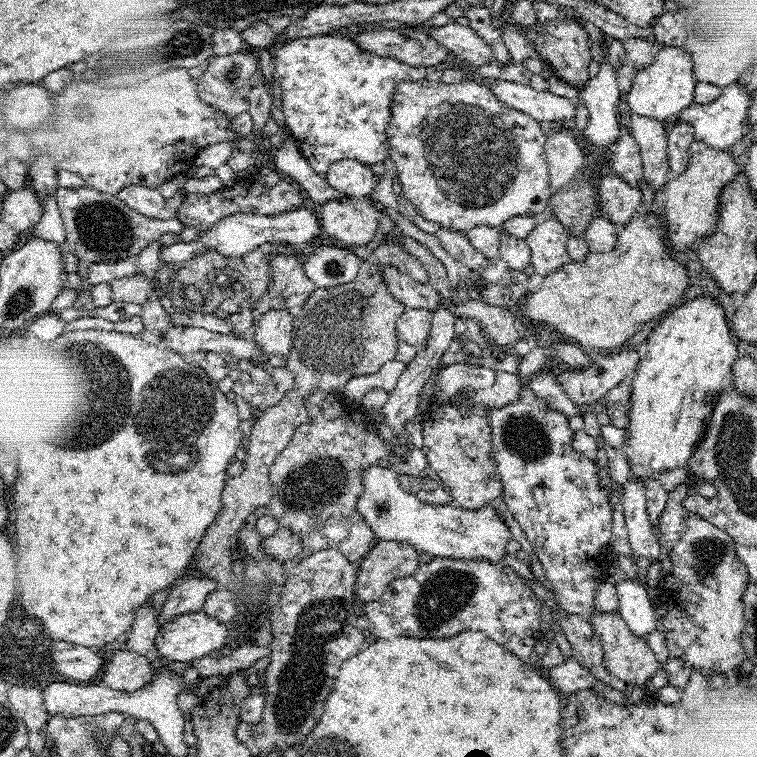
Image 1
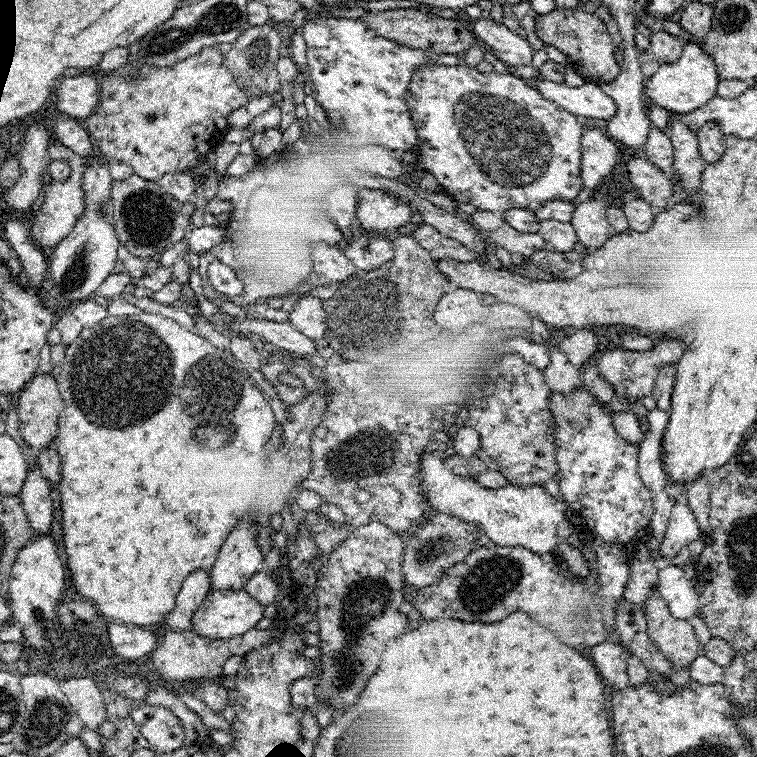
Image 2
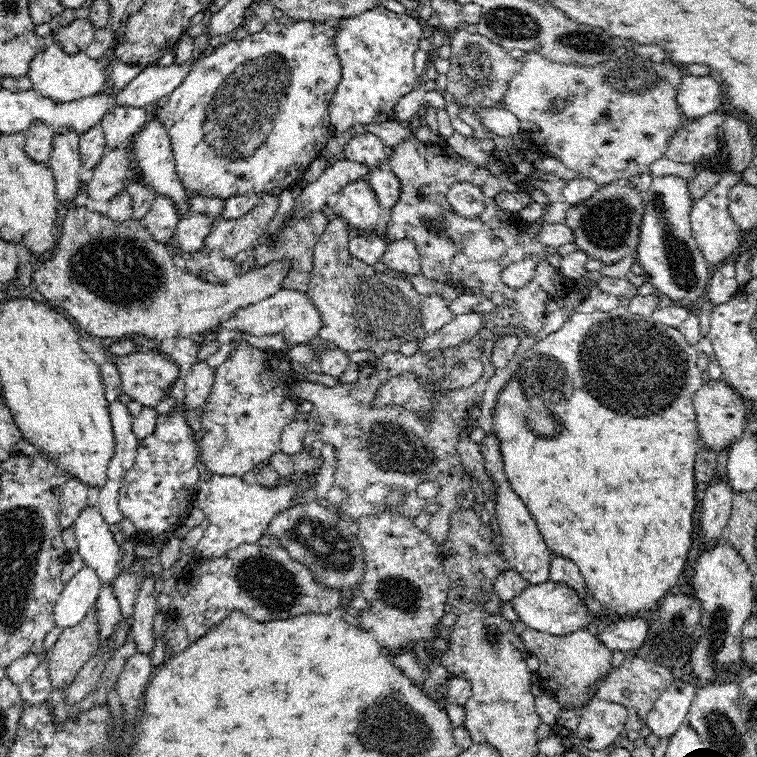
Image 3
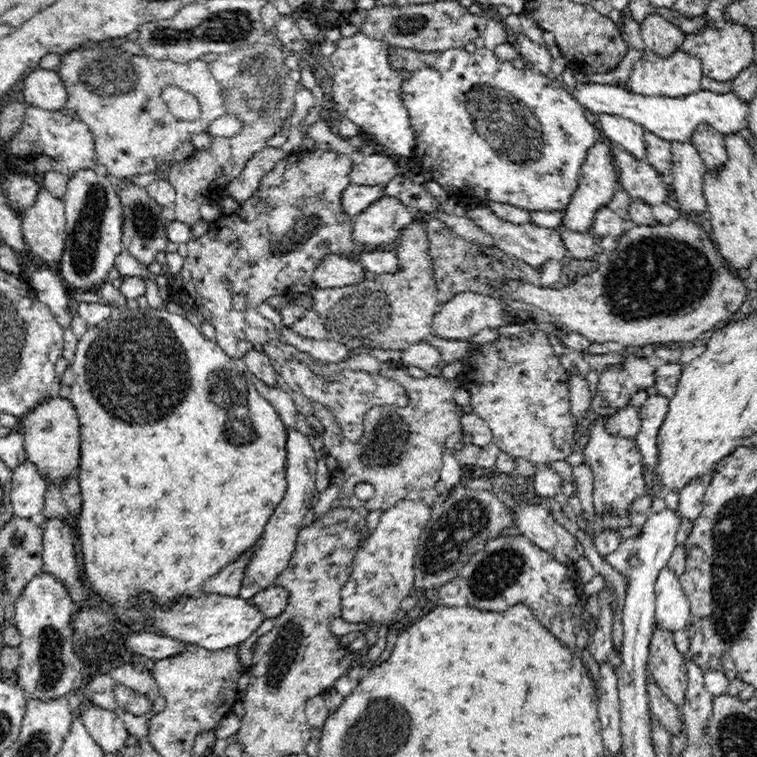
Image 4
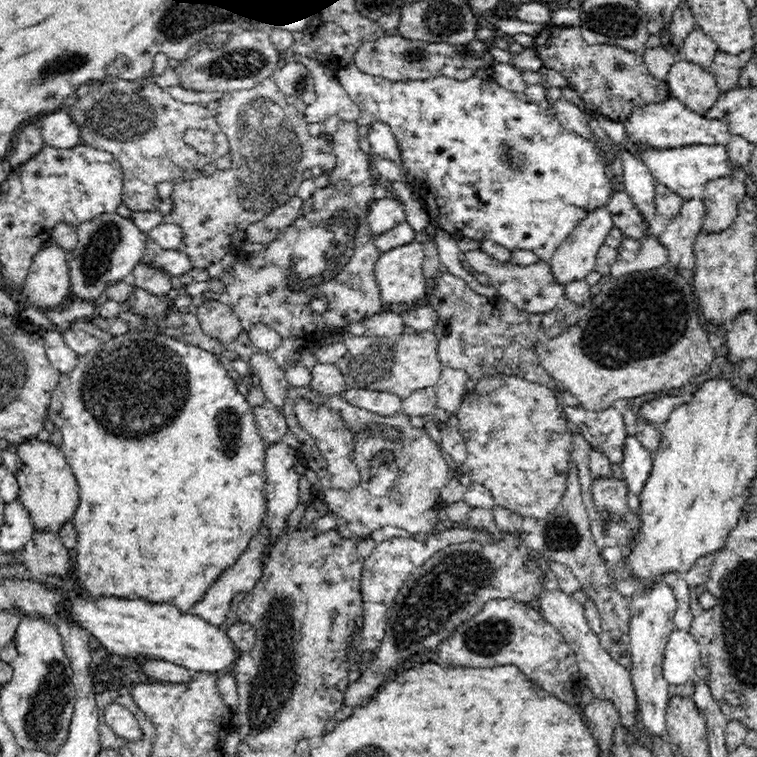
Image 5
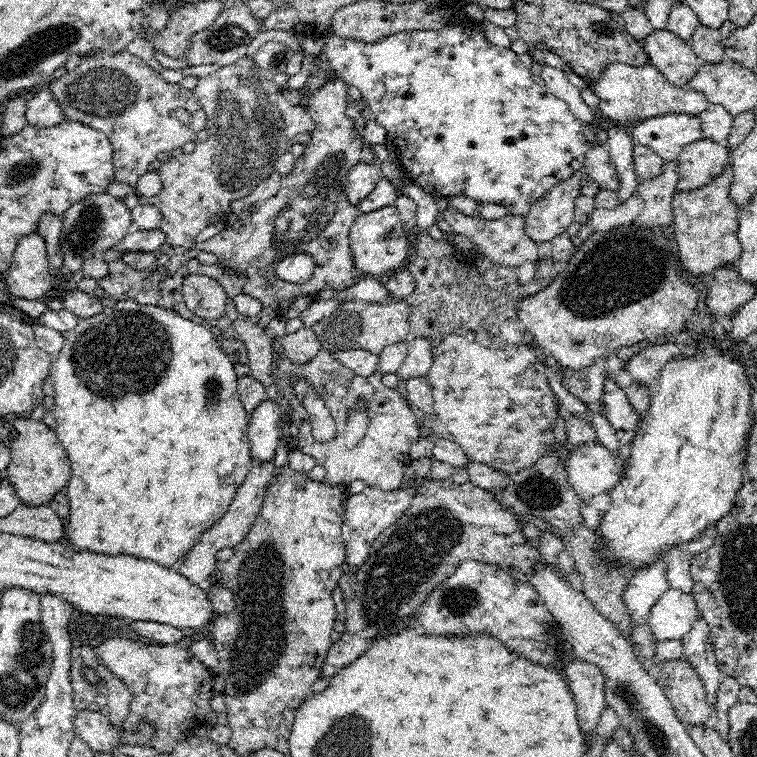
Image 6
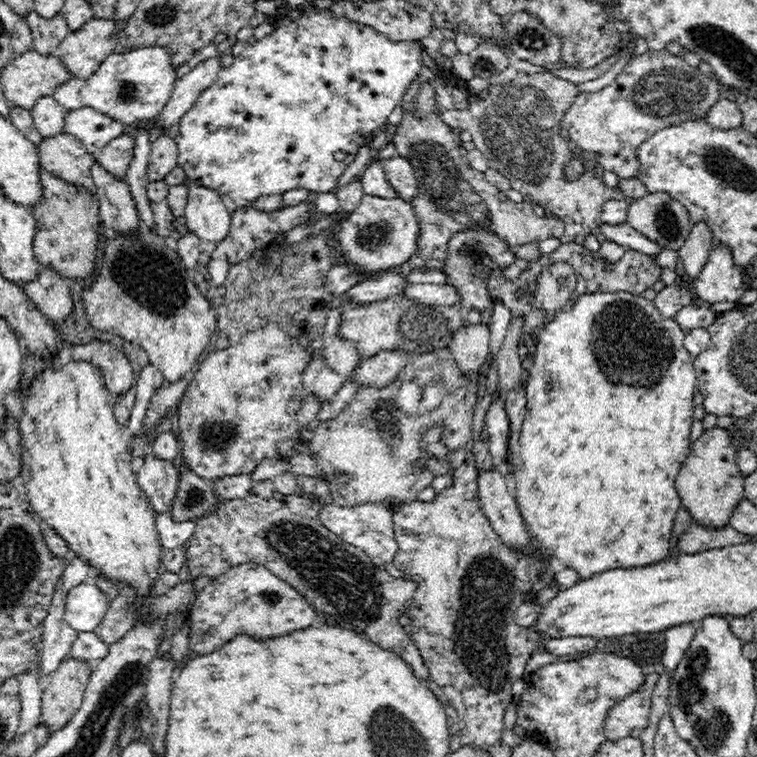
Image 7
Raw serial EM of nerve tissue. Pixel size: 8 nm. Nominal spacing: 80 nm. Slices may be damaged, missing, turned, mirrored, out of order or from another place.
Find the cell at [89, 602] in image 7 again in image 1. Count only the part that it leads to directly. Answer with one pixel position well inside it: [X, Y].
[635, 605]

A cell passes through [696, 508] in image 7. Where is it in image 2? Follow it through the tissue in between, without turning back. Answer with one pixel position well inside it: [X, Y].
[41, 406]

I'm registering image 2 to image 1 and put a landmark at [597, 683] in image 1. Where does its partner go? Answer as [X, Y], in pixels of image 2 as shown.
[640, 656]

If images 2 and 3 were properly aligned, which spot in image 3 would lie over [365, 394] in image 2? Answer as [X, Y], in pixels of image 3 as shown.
[390, 390]

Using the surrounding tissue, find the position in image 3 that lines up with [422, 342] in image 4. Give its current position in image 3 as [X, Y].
[335, 345]

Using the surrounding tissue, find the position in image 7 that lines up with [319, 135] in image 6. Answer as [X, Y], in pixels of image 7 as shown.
[442, 131]

